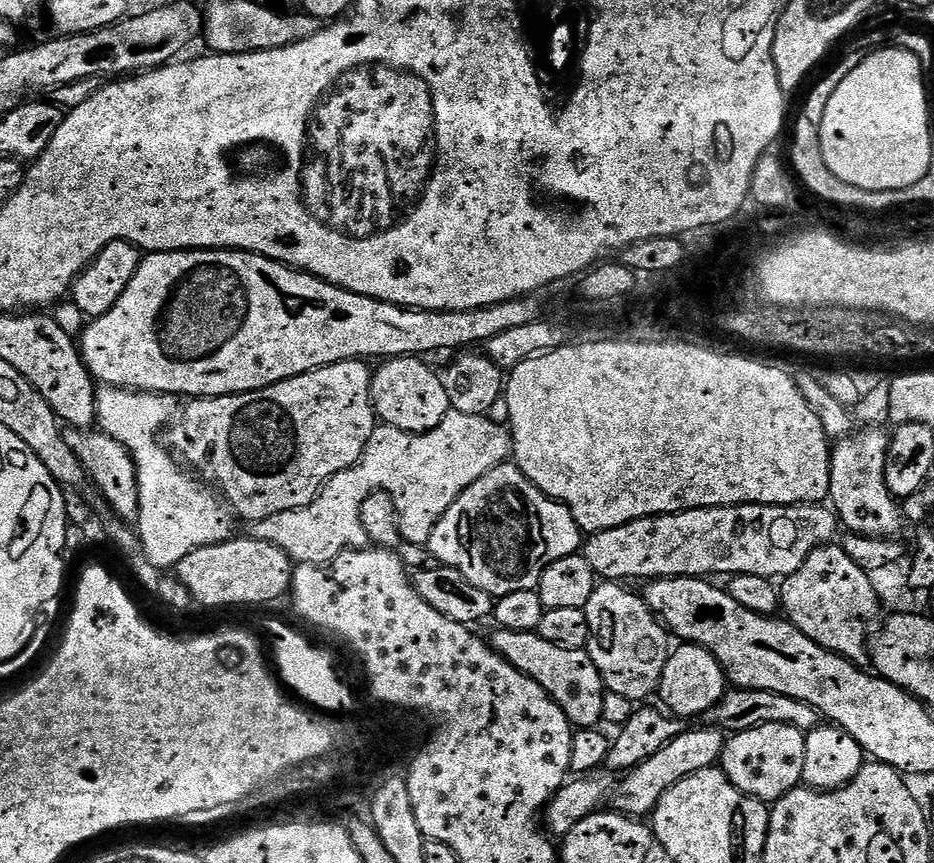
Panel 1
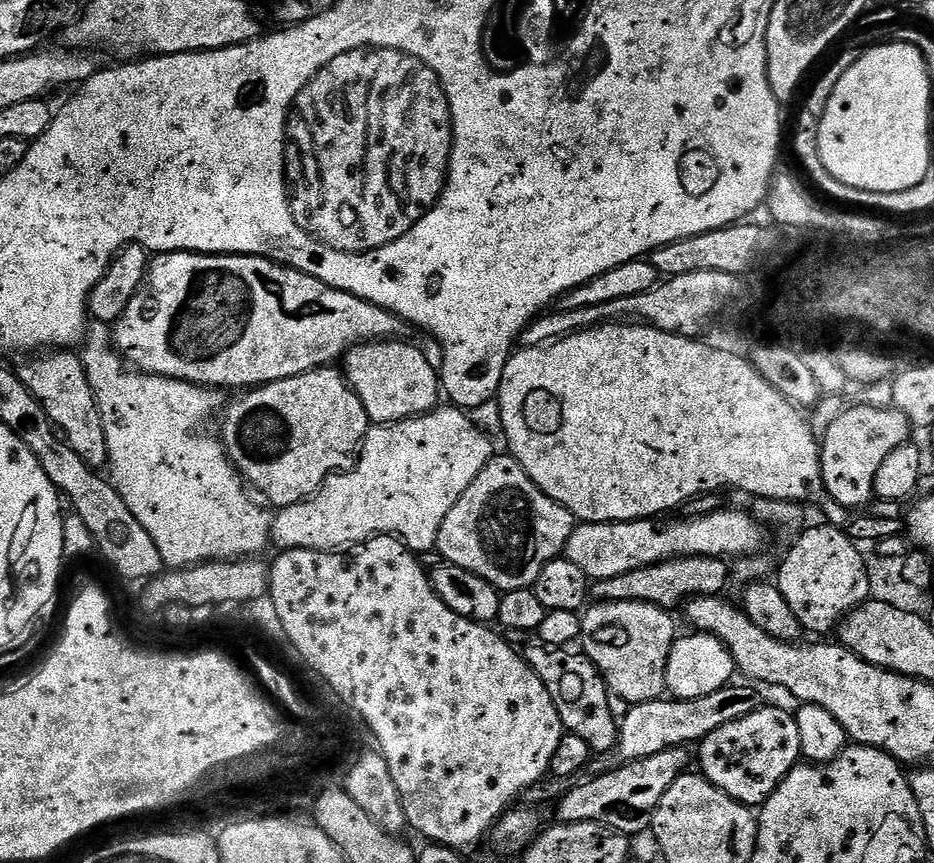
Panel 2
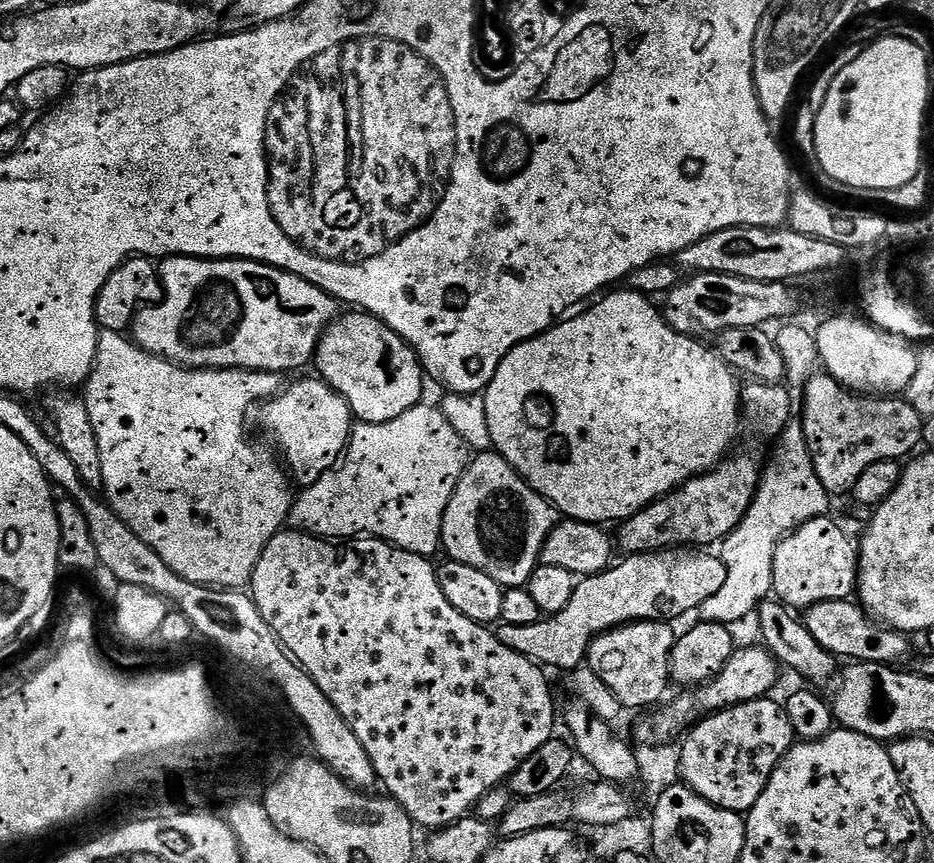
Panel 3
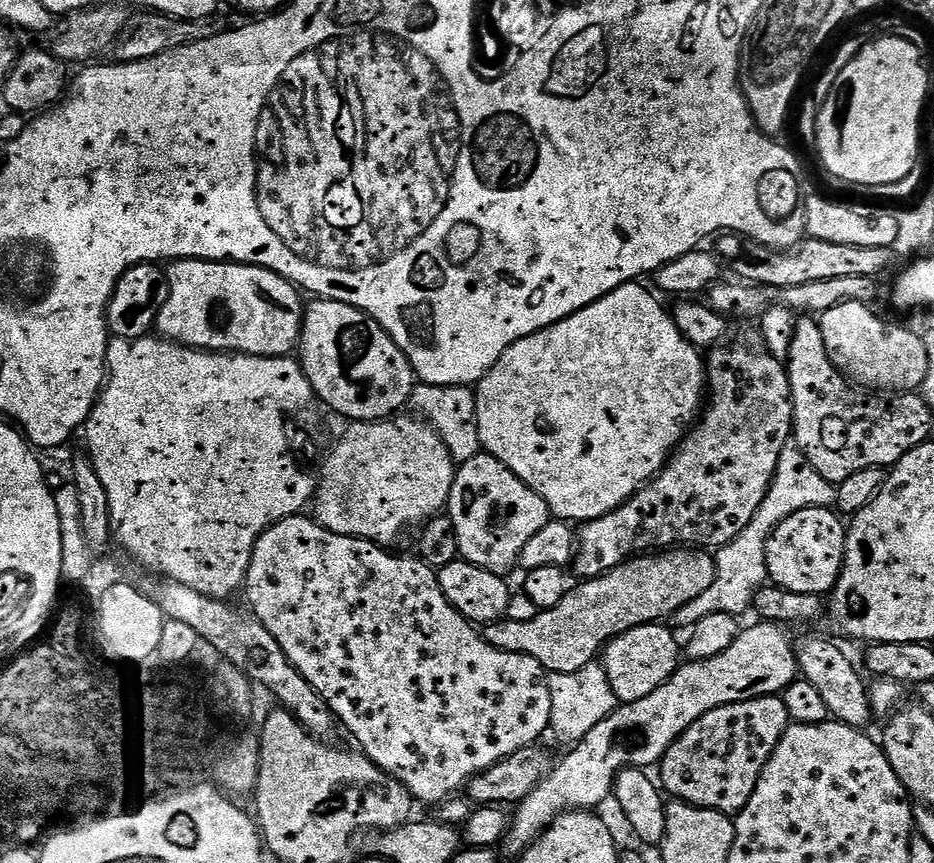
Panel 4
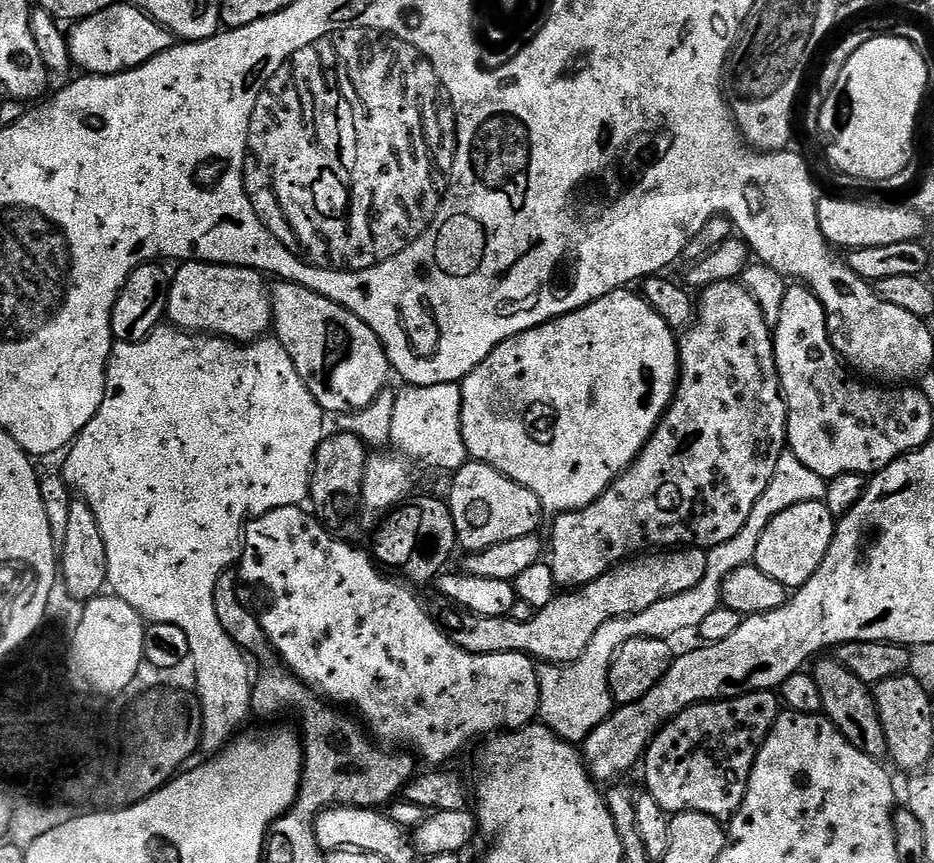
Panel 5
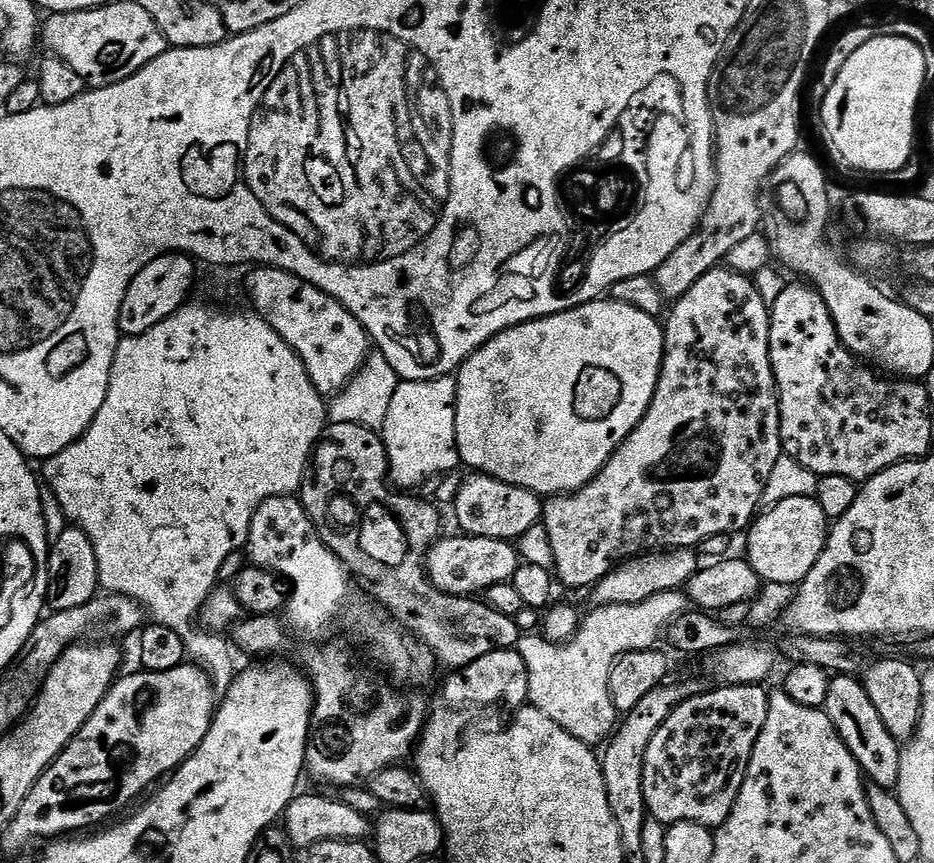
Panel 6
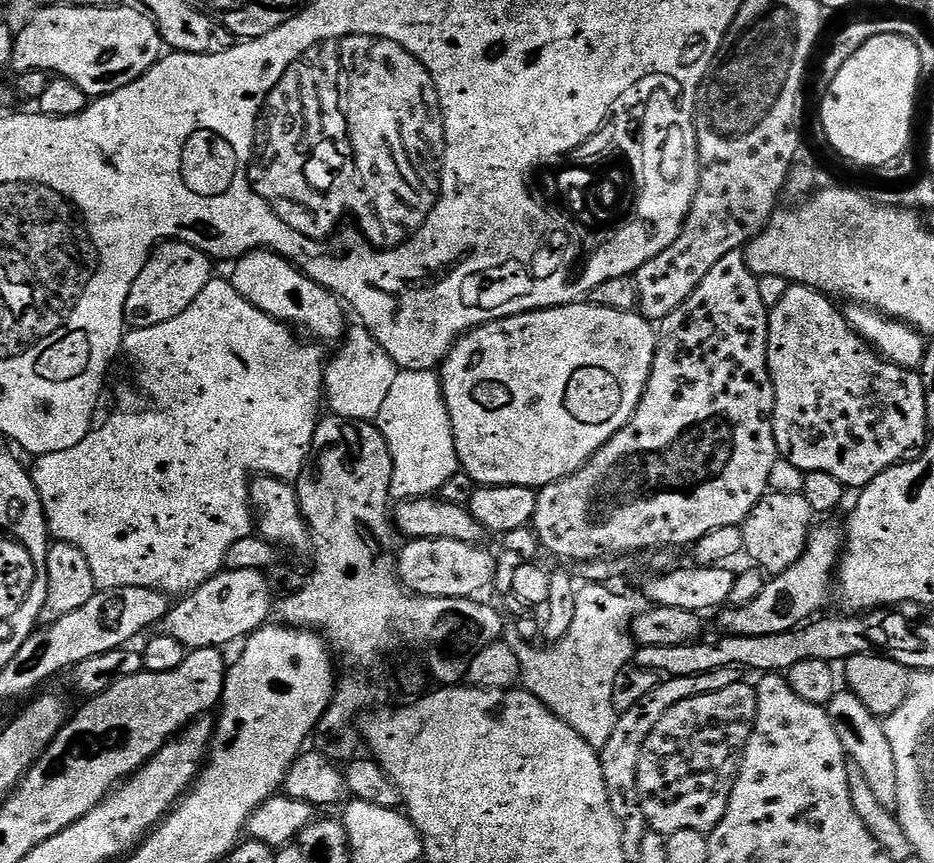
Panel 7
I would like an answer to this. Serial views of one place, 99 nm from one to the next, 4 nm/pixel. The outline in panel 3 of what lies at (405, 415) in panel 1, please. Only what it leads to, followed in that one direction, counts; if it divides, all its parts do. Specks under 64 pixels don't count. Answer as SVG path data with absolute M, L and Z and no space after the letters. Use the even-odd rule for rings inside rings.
M348 310L348 313L337 315L328 325L320 344L316 348L314 368L317 368L319 379L329 384L337 394L348 401L353 417L361 424L381 424L398 418L398 414L406 414L415 404L421 403L424 396L424 380L426 373L424 365L416 351L405 342L383 320L371 316L363 310Z

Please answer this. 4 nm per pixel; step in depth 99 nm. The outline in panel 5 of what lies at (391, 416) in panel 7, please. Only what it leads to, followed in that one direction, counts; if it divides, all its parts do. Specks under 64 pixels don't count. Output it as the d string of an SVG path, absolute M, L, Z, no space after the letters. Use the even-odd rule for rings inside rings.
M460 384L405 387L394 402L394 418L391 423L391 447L399 455L417 465L429 464L432 468L445 468L448 474L469 463L470 457L463 438L461 416L463 396Z

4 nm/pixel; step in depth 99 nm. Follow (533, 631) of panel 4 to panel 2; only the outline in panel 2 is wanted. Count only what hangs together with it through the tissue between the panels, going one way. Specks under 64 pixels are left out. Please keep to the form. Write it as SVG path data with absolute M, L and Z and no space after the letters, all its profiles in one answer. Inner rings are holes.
M691 556L681 560L667 560L654 566L646 566L642 570L630 570L630 574L622 574L618 578L597 580L591 585L590 592L597 601L605 600L642 600L653 604L655 608L676 610L685 602L697 596L720 596L723 588L730 580L730 568L725 561L712 556Z

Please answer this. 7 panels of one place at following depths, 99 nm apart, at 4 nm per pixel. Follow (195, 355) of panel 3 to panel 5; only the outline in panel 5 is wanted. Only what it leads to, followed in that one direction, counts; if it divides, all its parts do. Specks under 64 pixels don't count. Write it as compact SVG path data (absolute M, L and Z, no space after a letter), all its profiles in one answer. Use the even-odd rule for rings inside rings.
M189 260L179 266L181 268L174 272L170 280L166 313L167 319L175 327L237 342L255 342L269 335L274 324L273 301L272 289L265 273L257 272L254 268L238 268L235 264L205 264L203 260Z

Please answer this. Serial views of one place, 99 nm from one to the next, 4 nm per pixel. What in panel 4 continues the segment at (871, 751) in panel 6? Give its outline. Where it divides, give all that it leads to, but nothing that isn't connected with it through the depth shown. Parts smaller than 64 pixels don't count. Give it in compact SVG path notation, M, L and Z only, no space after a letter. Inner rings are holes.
M804 636L795 641L794 647L799 675L826 701L829 717L851 728L867 729L867 724L874 720L874 713L868 697L869 685L860 677L858 664L856 669L855 662L834 641L824 636Z

